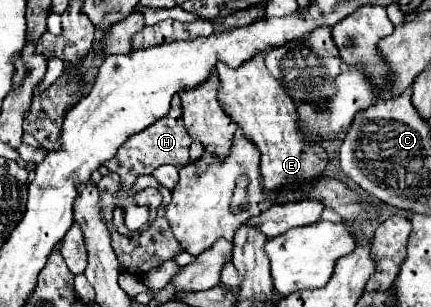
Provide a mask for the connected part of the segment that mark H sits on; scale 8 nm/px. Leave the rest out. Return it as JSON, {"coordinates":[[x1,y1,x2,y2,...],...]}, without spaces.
{"coordinates":[[174,96,170,112,162,120,156,120,144,132,132,136,126,144,122,144,118,148,116,156,112,160,108,160,108,164,104,164,108,170,114,170,124,180,124,186,122,186,122,192,118,194,118,200,128,198,128,188,132,186,132,182,138,176,151,175,152,170,156,170,162,164,176,164,176,166,188,164,188,160,190,160,190,144,192,144,192,138,188,136,188,132,186,132,186,128,182,124,180,96]]}

